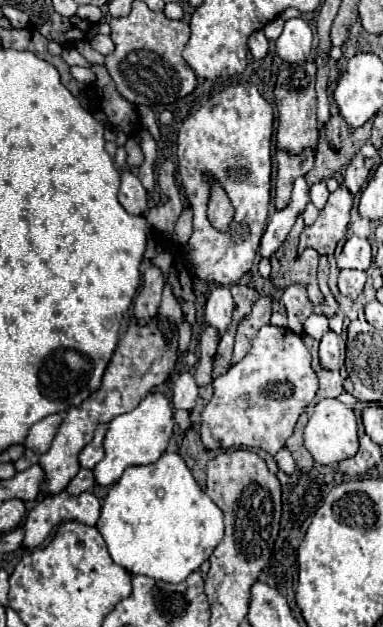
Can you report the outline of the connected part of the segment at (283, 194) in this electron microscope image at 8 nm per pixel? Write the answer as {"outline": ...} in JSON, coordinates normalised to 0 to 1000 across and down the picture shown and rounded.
{"outline":[[[739,239],[723,242],[723,303],[718,303],[718,332],[739,335],[755,329],[760,300],[770,284],[796,281],[817,268],[817,239],[760,249]]]}

